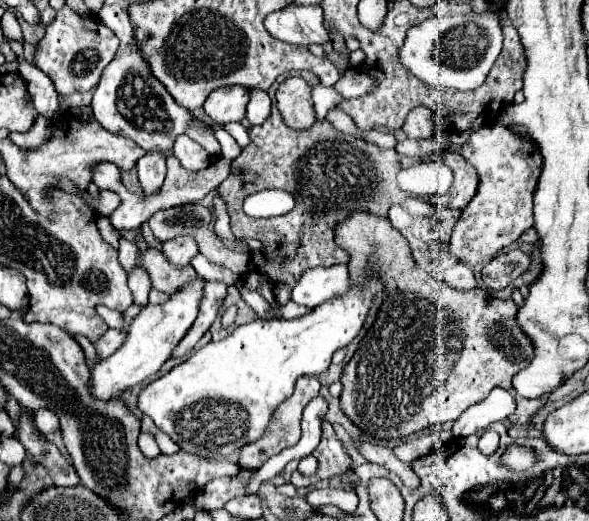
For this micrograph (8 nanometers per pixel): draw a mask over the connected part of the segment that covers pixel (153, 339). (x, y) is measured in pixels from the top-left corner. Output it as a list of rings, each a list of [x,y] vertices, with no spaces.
[[[196,277],[194,281],[186,283],[176,293],[172,293],[166,303],[146,305],[134,317],[134,321],[130,323],[128,337],[126,337],[124,345],[114,355],[110,355],[108,359],[102,359],[98,365],[92,367],[92,387],[94,387],[92,393],[94,393],[94,397],[110,399],[110,397],[134,387],[136,383],[140,383],[140,381],[144,381],[160,371],[160,367],[172,357],[172,353],[174,353],[176,345],[180,343],[180,339],[184,337],[184,333],[196,321],[198,307],[200,307],[200,301],[204,297],[204,285],[206,285],[206,279]]]

